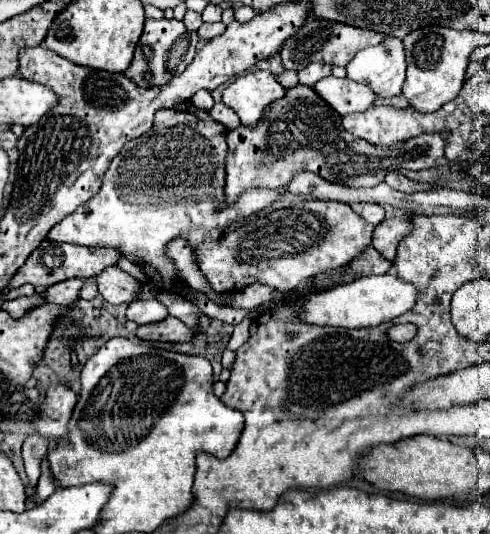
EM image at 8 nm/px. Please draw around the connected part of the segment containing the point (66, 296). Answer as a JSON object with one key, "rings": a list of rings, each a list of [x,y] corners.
{"rings":[[[72,278],[72,280],[64,280],[56,286],[50,286],[44,294],[44,304],[50,304],[50,302],[54,302],[54,304],[72,304],[72,302],[76,302],[82,284],[84,284],[84,280]]]}

